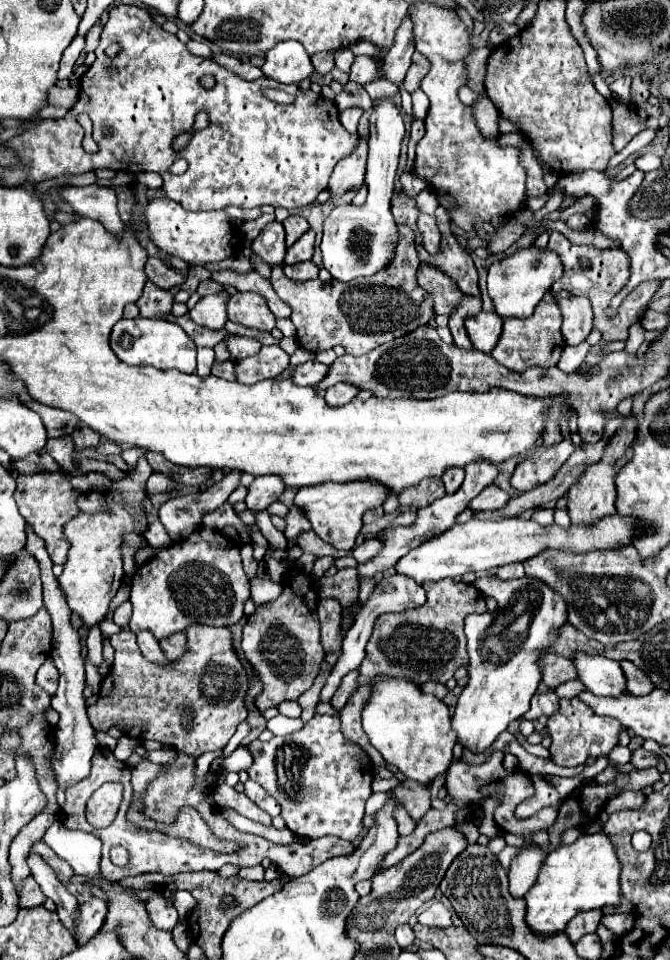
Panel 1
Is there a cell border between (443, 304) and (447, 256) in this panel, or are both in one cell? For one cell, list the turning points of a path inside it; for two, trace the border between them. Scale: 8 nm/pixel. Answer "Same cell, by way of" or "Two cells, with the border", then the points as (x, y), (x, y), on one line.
Two cells, with the border (422, 264), (427, 262), (443, 269), (443, 272), (446, 272), (457, 283), (459, 290), (464, 295)

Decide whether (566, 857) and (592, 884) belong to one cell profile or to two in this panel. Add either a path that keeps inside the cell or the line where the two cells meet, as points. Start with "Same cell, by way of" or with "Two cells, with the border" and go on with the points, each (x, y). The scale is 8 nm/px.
Same cell, by way of (574, 875)

